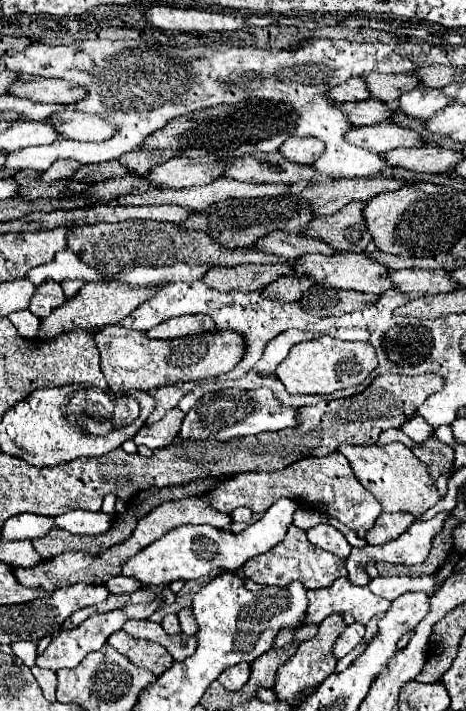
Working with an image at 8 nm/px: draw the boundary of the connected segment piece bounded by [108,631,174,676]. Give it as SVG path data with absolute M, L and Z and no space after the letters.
M116 631L114 635L108 637L108 643L116 651L126 655L136 667L148 669L156 676L169 669L174 662L172 656L162 645L156 645L146 639L134 639L126 631Z

